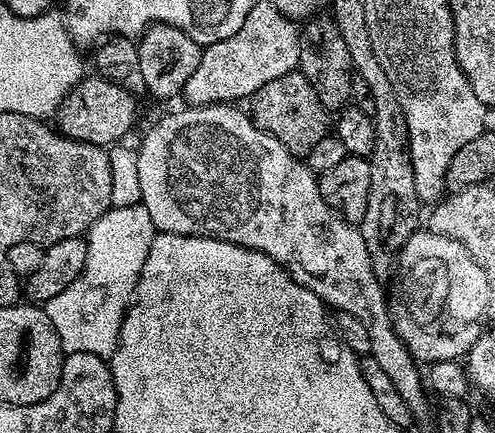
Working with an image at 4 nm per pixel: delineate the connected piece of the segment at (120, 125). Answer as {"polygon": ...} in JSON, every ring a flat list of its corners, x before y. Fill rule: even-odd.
{"polygon":[[86,75,58,107,55,125,64,136,73,141,113,147,116,141,123,140,132,131,133,124,137,121,137,101,138,98,134,94,111,83,105,77]]}

